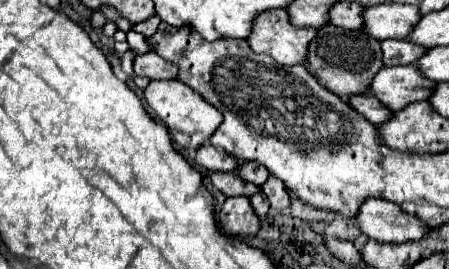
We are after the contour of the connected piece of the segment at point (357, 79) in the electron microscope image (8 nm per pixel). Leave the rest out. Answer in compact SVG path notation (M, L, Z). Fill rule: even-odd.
M326 24L318 28L314 40L310 42L308 56L306 56L306 68L312 76L318 78L318 82L334 92L336 96L348 98L352 94L366 92L370 80L382 68L382 54L380 54L380 42L354 30L336 28L332 24Z

